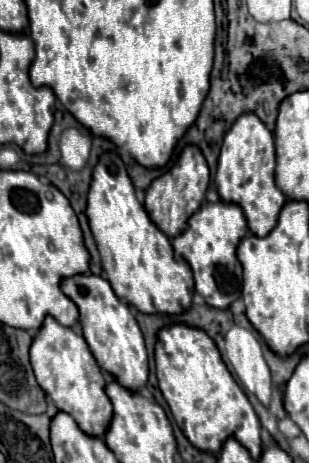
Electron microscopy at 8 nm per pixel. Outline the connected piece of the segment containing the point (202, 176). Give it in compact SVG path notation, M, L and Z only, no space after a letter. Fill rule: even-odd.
M187 146L181 152L177 164L165 176L159 176L157 180L153 180L153 184L147 188L145 210L147 210L149 218L153 220L153 224L167 238L173 238L173 236L177 236L177 232L181 232L181 228L185 228L185 220L189 220L189 216L193 212L197 212L197 208L201 208L201 204L205 202L207 186L209 186L207 162L197 146Z

